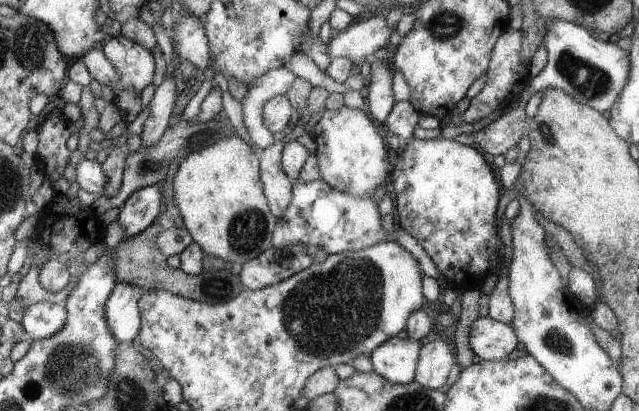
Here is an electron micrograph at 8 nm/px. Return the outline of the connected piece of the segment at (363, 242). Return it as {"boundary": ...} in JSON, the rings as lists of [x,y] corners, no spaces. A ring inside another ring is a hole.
{"boundary":[[[320,178],[309,183],[295,182],[285,213],[276,219],[272,231],[272,248],[281,249],[291,243],[323,249],[327,254],[346,250],[357,251],[381,243],[385,231],[379,223],[379,213],[369,197],[353,197],[339,193]]]}

